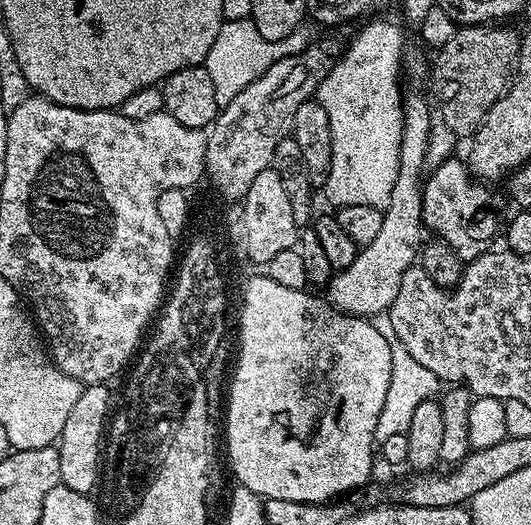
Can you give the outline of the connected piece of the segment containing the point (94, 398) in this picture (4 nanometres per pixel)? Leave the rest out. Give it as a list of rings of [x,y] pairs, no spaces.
[[[90,384],[81,387],[78,394],[78,402],[70,410],[66,417],[66,426],[62,426],[62,434],[58,441],[60,450],[60,483],[65,484],[70,490],[78,490],[85,494],[95,493],[96,483],[101,483],[100,464],[102,457],[102,445],[105,443],[103,427],[109,424],[110,413],[108,407],[111,404],[113,393],[108,384]]]

